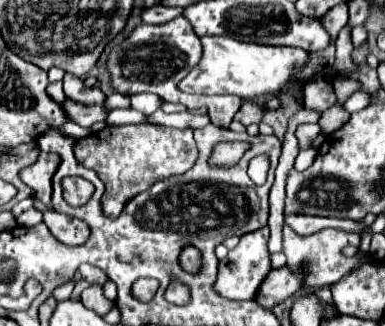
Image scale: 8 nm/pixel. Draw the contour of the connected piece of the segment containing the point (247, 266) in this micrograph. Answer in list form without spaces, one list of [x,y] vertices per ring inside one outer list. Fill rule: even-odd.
[[[268,227],[266,229],[258,229],[254,233],[248,233],[248,235],[242,235],[240,243],[232,251],[228,251],[226,259],[220,261],[216,289],[218,289],[218,293],[222,293],[222,297],[230,297],[230,299],[256,299],[256,293],[258,293],[264,277],[272,269],[270,257],[264,257],[264,247],[268,245],[268,237],[270,237]]]

